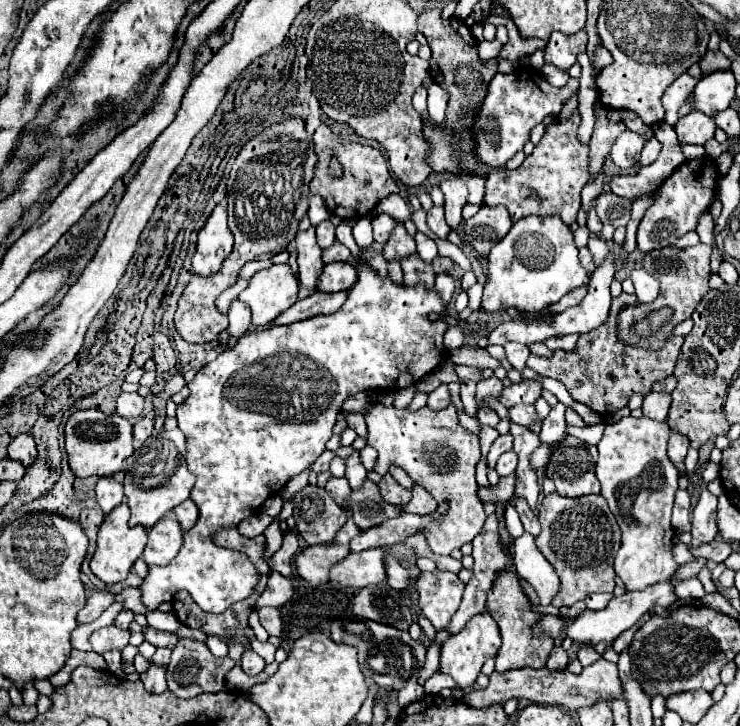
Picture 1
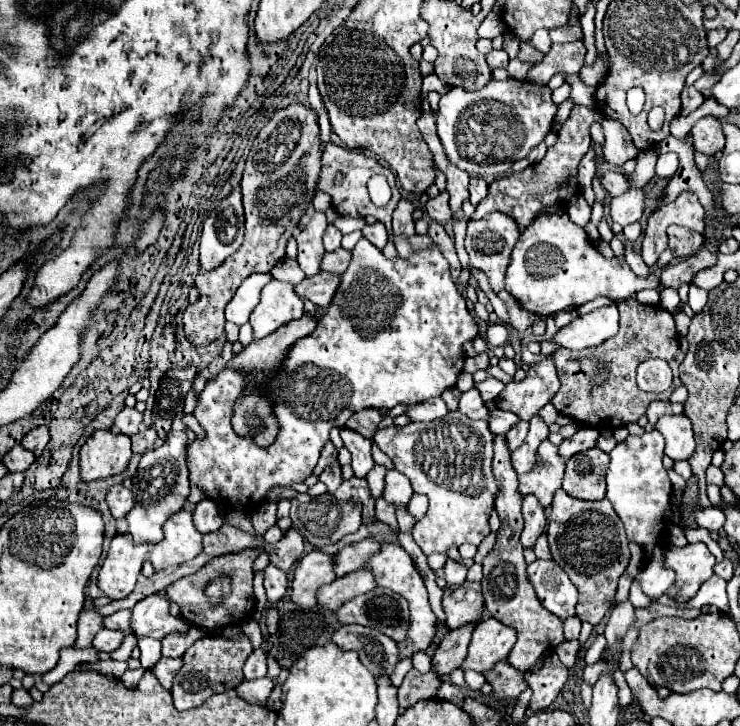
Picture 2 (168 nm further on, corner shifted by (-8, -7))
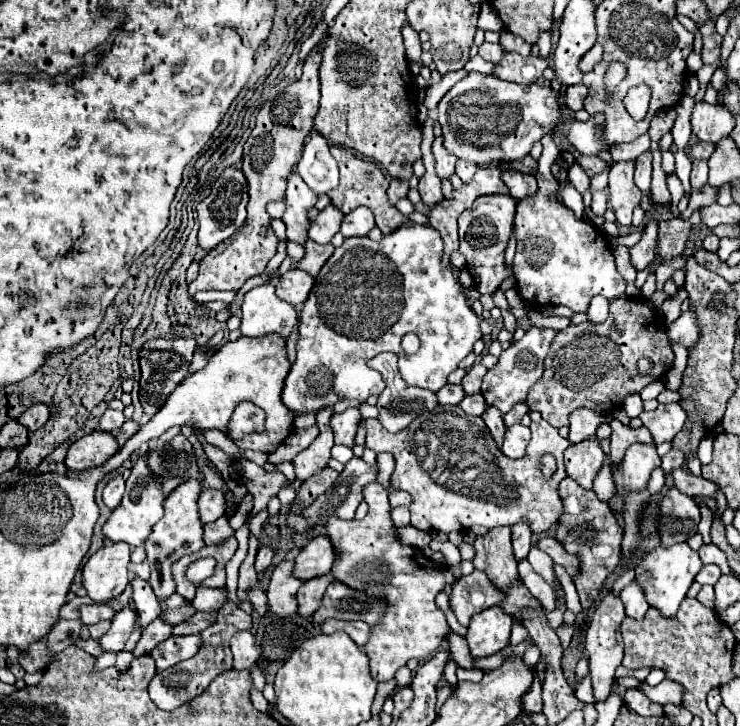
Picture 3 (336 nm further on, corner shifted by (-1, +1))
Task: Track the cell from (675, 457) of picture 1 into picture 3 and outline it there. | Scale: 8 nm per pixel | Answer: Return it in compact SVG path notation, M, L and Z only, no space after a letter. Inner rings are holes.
M660 404L654 412L640 414L642 424L650 430L656 444L672 442L672 438L682 430L686 412L670 412L670 404Z

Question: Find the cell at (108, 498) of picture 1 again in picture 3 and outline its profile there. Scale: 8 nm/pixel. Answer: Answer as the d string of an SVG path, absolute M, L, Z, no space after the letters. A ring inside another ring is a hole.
M116 476L116 478L112 478L112 480L104 486L104 504L106 504L110 510L114 510L114 508L120 504L122 496L124 496L124 478L122 478L122 476Z

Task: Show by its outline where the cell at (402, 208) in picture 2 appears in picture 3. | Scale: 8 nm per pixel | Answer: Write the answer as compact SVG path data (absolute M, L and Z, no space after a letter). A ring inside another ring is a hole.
M392 178L390 186L388 186L388 198L392 204L396 204L396 200L404 198L408 192L408 180L400 180L400 178Z

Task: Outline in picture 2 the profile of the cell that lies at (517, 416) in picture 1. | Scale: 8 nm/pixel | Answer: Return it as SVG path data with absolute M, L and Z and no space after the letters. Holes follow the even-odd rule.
M493 410L491 418L489 418L489 428L493 434L507 434L509 428L513 428L519 422L519 416L513 412L505 412L505 410Z

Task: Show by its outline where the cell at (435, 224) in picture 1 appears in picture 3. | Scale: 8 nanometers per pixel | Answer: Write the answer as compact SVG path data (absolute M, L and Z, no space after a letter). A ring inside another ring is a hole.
M424 126L422 128L422 160L424 160L424 166L426 166L426 172L424 176L420 178L420 184L418 184L418 192L422 196L422 202L426 206L434 206L442 200L442 190L440 190L440 178L434 170L434 156L432 156L432 140L434 140L434 134L432 134L432 126Z

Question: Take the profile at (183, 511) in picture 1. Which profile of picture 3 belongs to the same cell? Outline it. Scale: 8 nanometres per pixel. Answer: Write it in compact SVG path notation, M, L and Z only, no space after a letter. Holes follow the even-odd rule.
M204 488L202 498L198 500L198 510L200 510L200 518L204 524L214 522L222 514L226 514L224 492L216 490L216 488Z

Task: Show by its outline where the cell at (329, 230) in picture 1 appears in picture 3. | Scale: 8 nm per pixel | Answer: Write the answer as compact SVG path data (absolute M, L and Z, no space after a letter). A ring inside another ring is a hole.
M328 204L324 210L320 210L320 214L310 222L308 228L308 238L312 238L318 244L328 244L332 240L332 236L340 230L344 214L334 206Z

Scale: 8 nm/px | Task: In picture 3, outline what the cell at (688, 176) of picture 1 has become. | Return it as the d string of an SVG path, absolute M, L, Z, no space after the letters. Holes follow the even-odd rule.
M650 220L644 228L642 240L630 248L630 264L636 270L644 270L654 260L656 240L658 240L658 222Z

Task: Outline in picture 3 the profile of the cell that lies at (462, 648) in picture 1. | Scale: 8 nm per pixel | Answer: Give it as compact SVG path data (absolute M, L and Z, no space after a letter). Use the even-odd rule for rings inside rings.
M490 606L474 614L466 634L470 654L474 658L482 658L506 648L510 640L512 620L514 618L506 614L500 606Z

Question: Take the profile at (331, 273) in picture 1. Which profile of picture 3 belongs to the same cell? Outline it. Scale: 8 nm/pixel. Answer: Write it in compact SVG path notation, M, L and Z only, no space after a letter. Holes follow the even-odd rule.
M288 270L276 280L276 296L292 306L306 302L306 294L314 286L314 278L302 270Z

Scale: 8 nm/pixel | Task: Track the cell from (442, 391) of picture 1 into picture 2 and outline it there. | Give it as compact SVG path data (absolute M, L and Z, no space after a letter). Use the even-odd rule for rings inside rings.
M429 398L427 402L421 404L409 404L407 406L407 416L413 422L431 422L431 420L441 420L447 414L447 404L443 398Z

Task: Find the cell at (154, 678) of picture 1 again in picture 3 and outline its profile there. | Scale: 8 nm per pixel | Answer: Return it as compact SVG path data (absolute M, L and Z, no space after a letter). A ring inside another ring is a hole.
M198 632L188 636L170 636L152 650L152 658L156 660L158 670L166 670L182 660L192 658L200 650L200 646L202 636Z

